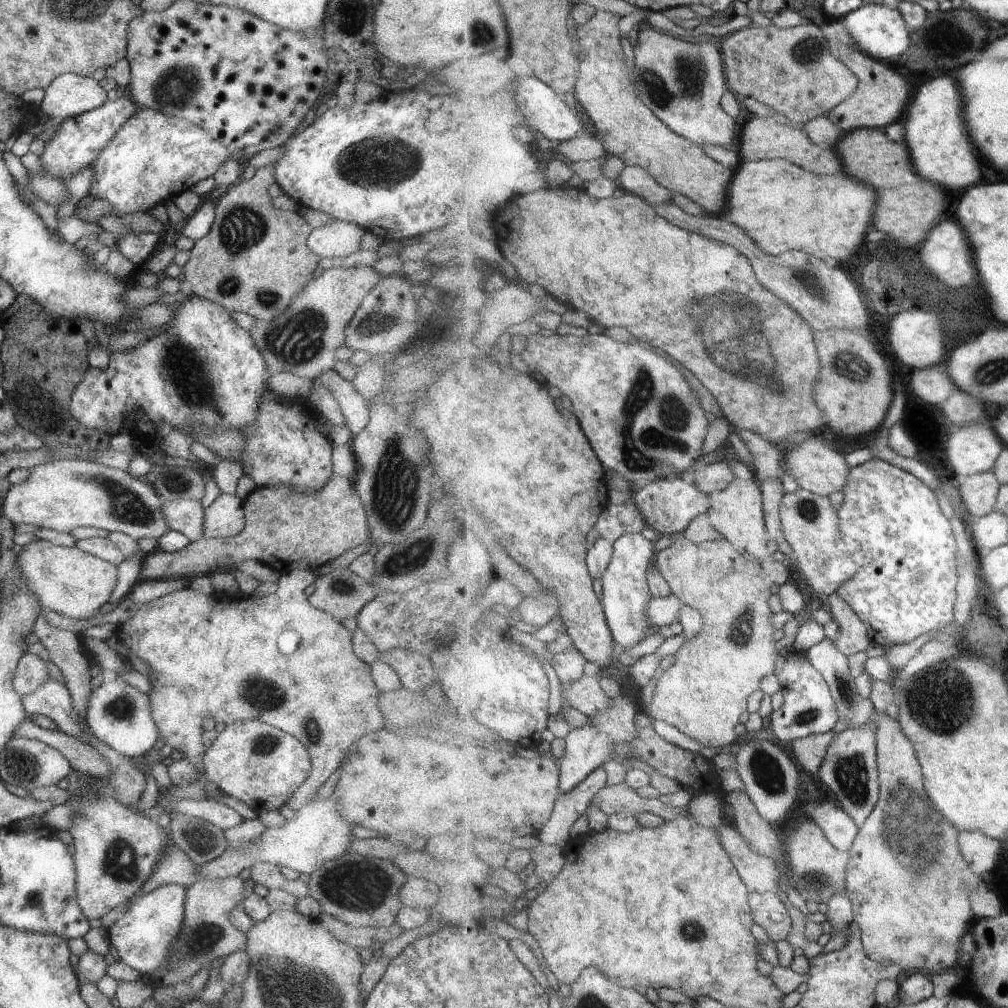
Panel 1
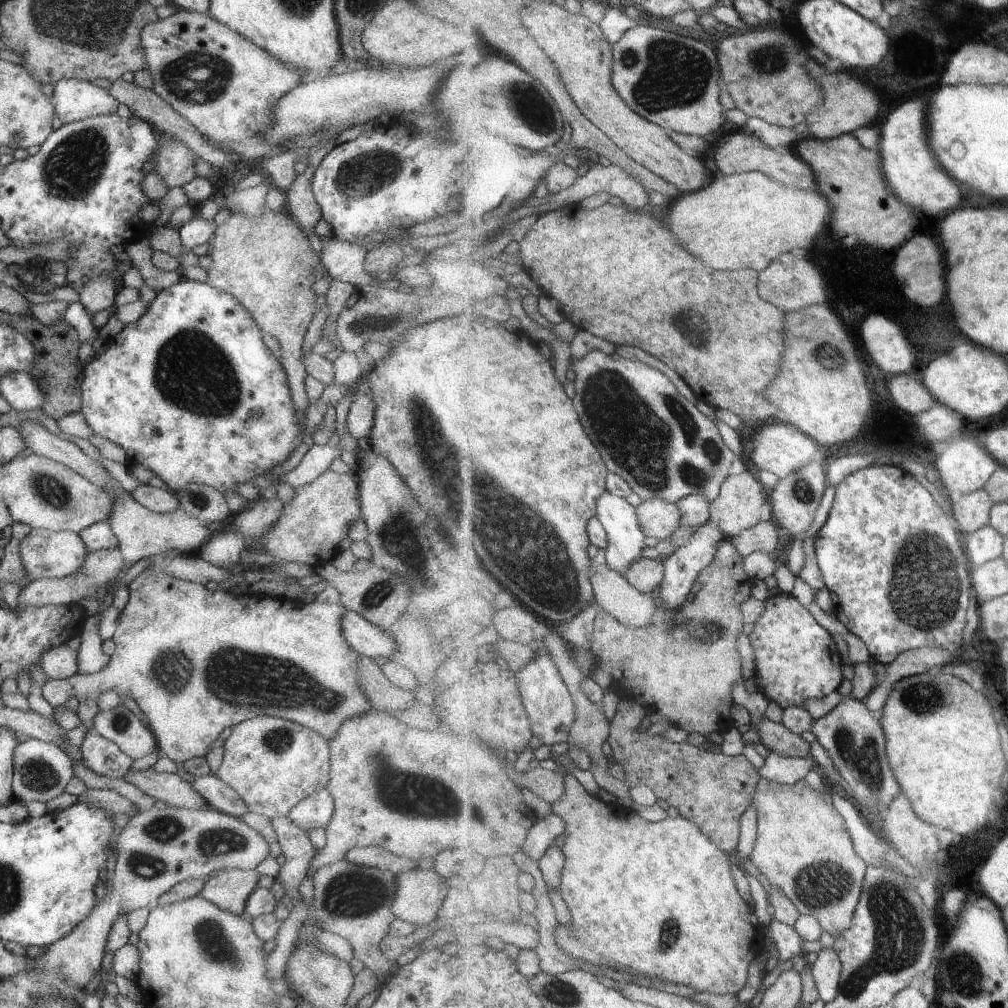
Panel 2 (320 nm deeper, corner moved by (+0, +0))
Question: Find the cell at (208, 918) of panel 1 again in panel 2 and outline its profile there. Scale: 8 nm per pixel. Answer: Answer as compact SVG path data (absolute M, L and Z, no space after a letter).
M225 869L216 876L207 877L197 895L228 913L248 917L244 914L245 901L257 887L258 877L254 869Z

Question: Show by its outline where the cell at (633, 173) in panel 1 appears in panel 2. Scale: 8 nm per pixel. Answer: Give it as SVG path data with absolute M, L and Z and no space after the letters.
M613 163L608 166L591 164L589 170L569 188L555 194L554 203L571 206L601 192L620 198L633 210L643 210L649 204L649 196L643 186Z

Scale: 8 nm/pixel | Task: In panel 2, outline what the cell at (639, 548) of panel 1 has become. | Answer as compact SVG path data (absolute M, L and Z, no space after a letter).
M607 490L597 501L596 517L603 523L609 537L609 546L605 550L607 564L619 574L626 578L629 567L637 560L641 559L641 554L645 550L644 530L641 530L639 515L636 508L631 506L627 500L614 495Z

